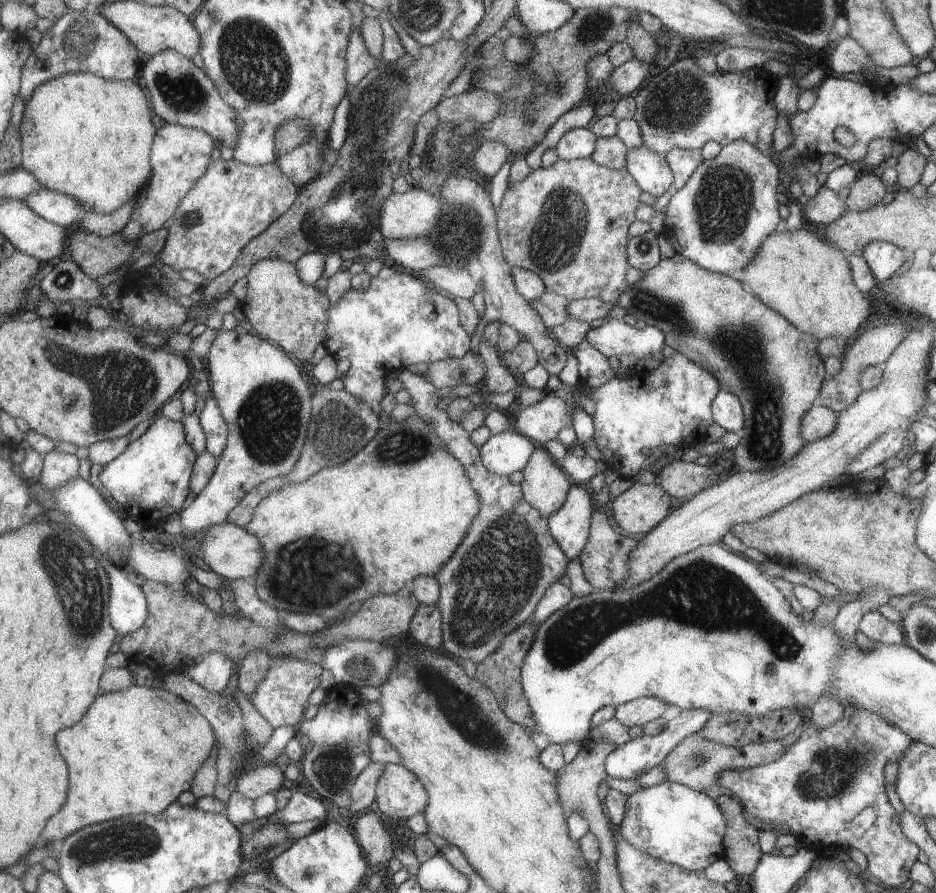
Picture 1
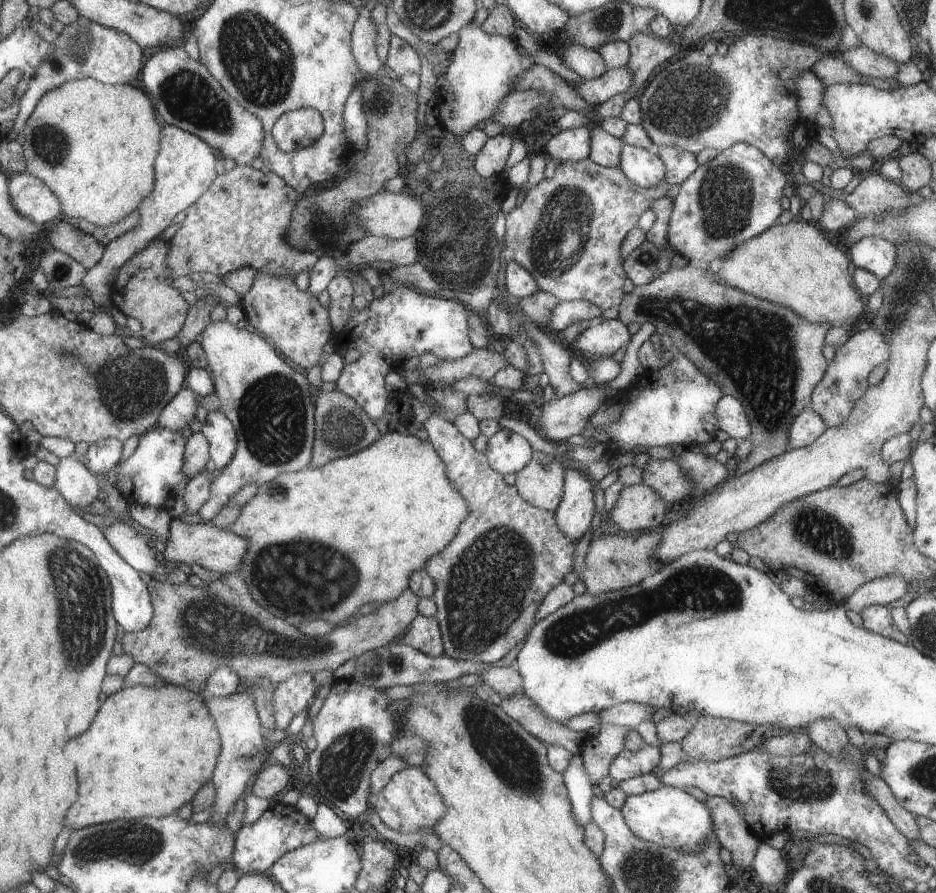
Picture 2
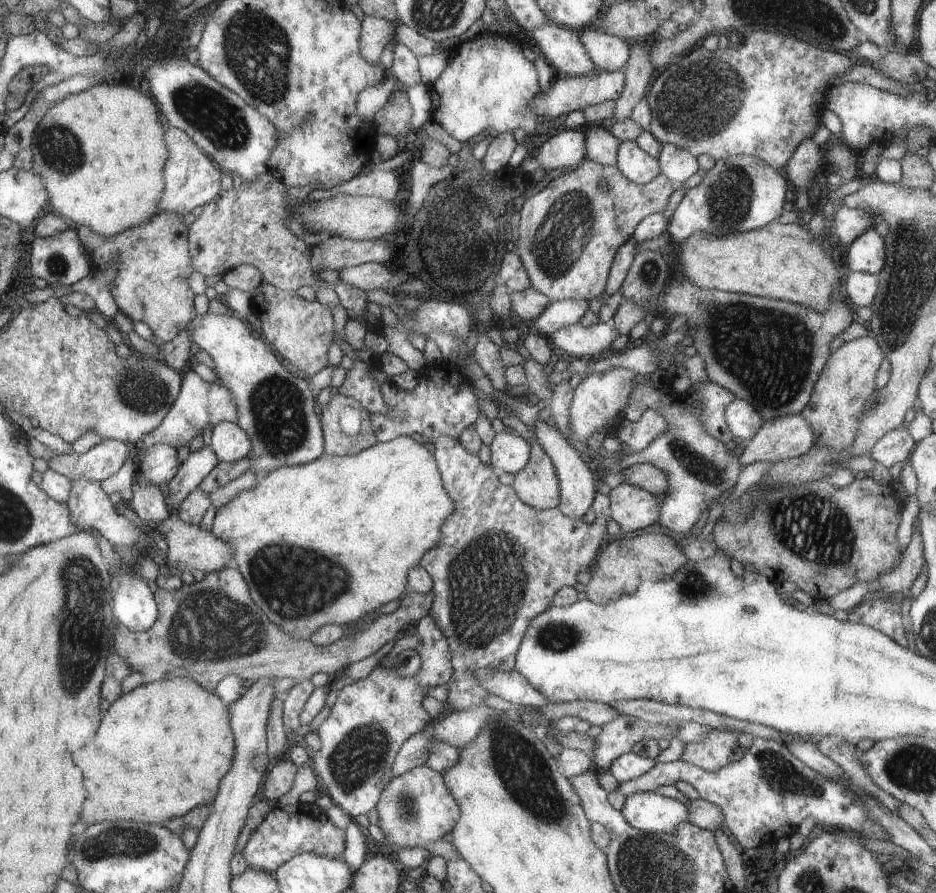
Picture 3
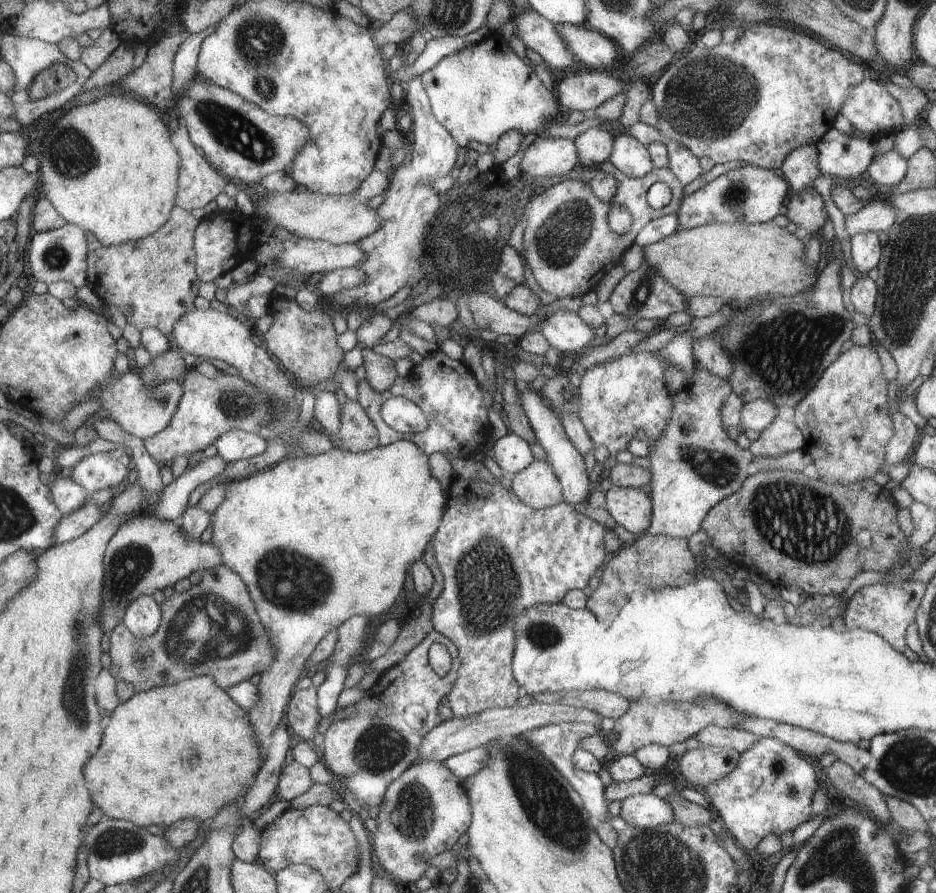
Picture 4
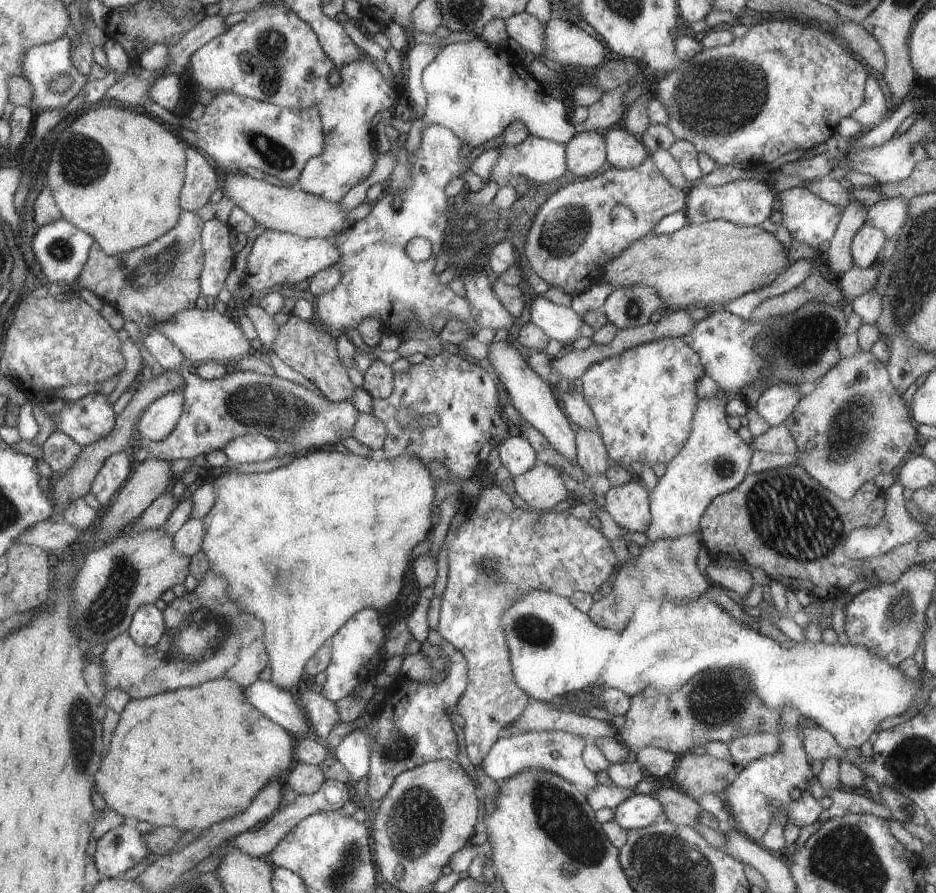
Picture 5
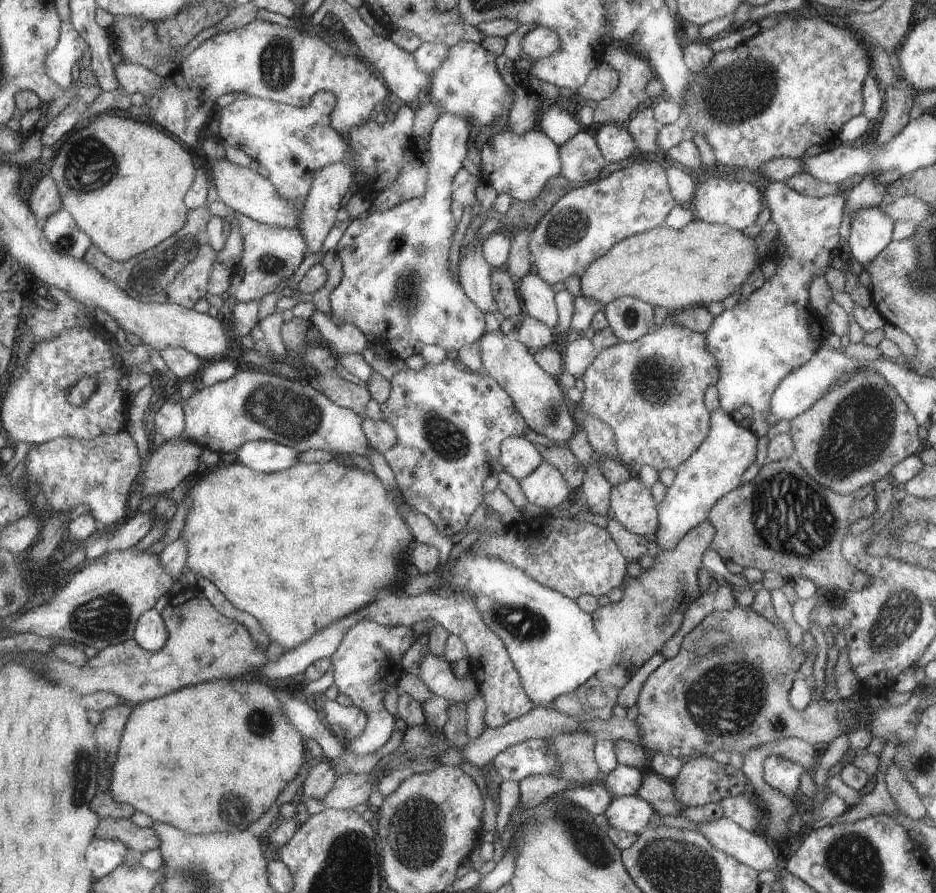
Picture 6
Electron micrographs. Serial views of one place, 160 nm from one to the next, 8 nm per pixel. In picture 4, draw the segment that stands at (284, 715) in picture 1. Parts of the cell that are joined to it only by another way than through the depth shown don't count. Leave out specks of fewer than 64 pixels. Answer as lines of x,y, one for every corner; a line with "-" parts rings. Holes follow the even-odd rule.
312,685
307,689
294,690
285,711
283,725
296,736
312,741
314,736
320,732
318,724
322,718
317,688

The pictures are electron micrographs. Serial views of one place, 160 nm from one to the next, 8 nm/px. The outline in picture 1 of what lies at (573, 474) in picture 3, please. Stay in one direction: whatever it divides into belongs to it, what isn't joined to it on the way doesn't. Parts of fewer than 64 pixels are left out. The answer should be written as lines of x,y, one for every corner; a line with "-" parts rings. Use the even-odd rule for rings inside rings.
572,485
561,511
550,516
549,529
570,560
579,558
592,530
592,498
580,485

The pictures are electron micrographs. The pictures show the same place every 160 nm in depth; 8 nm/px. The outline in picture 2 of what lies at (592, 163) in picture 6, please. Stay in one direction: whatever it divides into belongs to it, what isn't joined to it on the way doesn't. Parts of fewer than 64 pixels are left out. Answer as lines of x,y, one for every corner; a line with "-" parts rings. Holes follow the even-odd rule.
596,127
591,131
588,158
603,167
618,167
624,145
622,139
609,135
602,127

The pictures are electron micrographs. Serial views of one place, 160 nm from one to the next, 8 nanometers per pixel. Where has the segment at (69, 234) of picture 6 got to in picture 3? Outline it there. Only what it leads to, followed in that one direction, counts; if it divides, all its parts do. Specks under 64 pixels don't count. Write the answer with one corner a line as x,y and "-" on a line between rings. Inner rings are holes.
70,225
65,231
54,236
36,237
31,242
30,272
35,278
44,278
48,285
73,285
91,274
87,250
79,239
76,226

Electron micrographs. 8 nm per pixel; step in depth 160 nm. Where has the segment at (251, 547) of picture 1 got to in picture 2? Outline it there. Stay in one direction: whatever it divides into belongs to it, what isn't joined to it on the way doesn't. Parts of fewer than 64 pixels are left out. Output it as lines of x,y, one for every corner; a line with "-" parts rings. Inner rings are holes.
173,518
168,538
165,543
161,543
161,548
164,553
164,563
167,566
174,562
197,564
211,572
212,576
220,576
238,572
245,552
248,551
249,541
234,533
229,533
225,529
218,528
212,522
191,524

